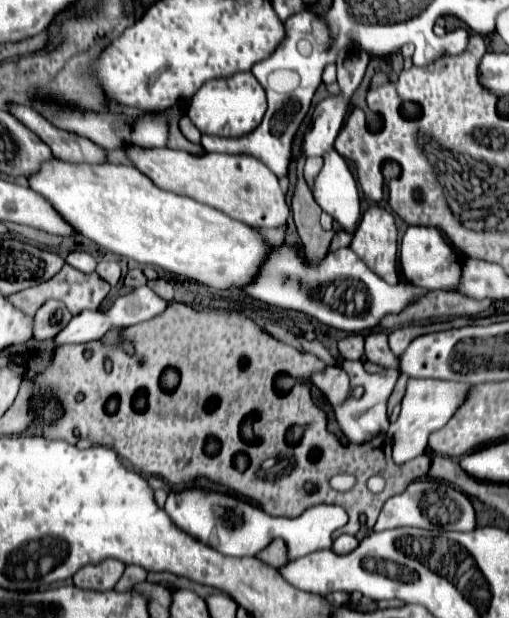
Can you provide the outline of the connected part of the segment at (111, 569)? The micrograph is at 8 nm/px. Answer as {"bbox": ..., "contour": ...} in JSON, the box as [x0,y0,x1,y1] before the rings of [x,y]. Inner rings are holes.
{"bbox":[73,559,125,591],"contour":[[[105,559],[97,565],[85,565],[73,575],[73,583],[81,589],[93,589],[93,591],[109,591],[117,585],[119,577],[123,575],[125,563],[117,559]]]}

